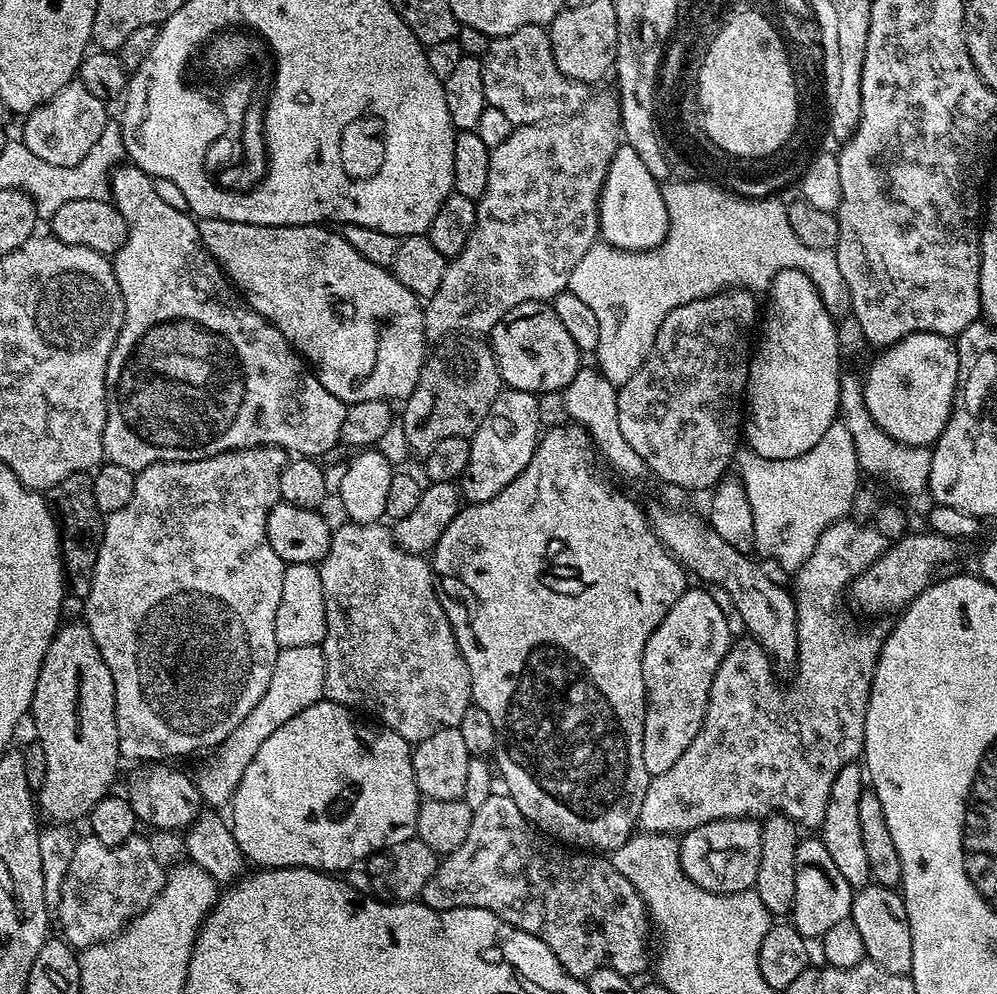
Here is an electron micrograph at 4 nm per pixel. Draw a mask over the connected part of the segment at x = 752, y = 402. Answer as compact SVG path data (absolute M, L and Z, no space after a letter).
M784 269L775 276L766 289L767 295L772 295L772 305L762 312L762 328L764 324L764 333L759 333L758 343L755 345L754 351L750 356L748 365L748 386L746 389L746 420L743 425L742 436L746 441L747 447L754 454L758 454L762 458L770 458L771 460L785 460L786 458L798 458L798 454L806 454L806 450L810 450L814 446L818 446L822 434L826 434L826 430L830 430L832 424L837 423L838 413L840 411L840 377L842 375L842 367L840 368L840 360L842 361L842 353L838 346L838 334L836 333L837 321L829 314L827 306L823 304L822 298L819 296L818 290L815 288L814 282L803 273L801 269Z

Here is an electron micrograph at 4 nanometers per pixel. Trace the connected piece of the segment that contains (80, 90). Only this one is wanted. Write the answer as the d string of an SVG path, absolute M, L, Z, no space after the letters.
M74 79L23 119L20 139L32 154L44 162L54 166L76 166L86 158L87 151L98 142L105 129L110 119L106 107L105 101L92 95L79 79Z

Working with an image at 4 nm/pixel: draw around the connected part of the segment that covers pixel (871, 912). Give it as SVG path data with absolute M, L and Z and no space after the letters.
M869 882L852 897L850 919L862 937L864 955L872 963L882 966L890 974L909 975L914 962L910 918L906 914L904 897L896 888L883 888L882 885Z

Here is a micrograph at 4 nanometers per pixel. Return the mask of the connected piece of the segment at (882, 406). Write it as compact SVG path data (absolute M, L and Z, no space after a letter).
M915 332L877 351L868 373L863 373L864 402L870 418L890 438L915 448L936 443L952 413L958 391L958 354L947 336Z

